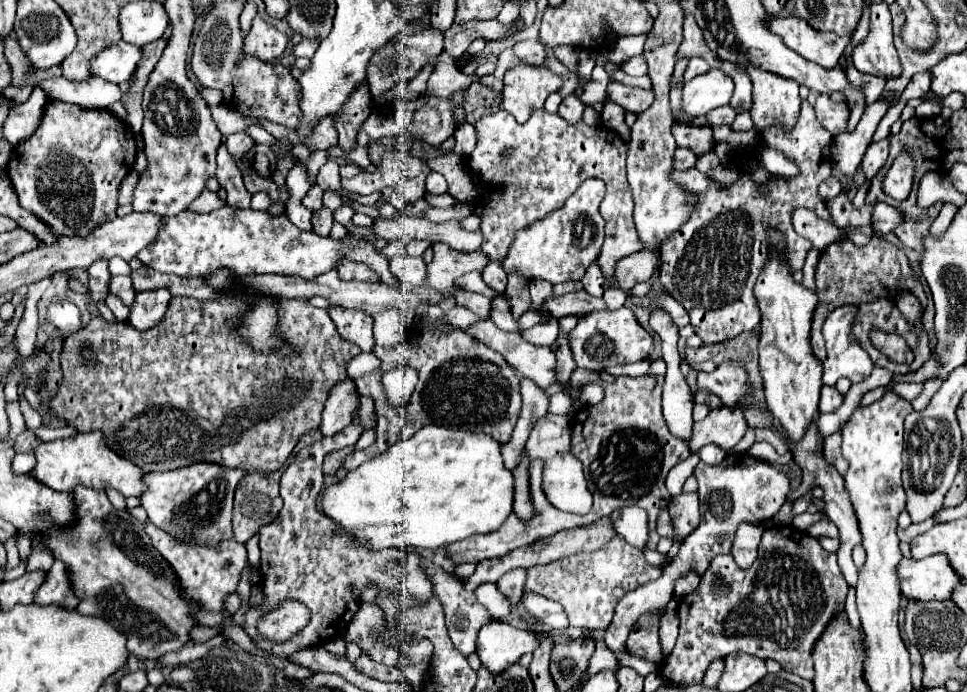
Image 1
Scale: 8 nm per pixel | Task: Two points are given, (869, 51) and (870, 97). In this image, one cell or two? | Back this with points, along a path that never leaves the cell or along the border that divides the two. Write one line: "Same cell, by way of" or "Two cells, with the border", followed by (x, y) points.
Two cells, with the border (852, 66), (855, 66), (855, 69), (857, 69), (858, 72), (867, 75), (874, 75), (875, 77), (882, 77), (886, 80)

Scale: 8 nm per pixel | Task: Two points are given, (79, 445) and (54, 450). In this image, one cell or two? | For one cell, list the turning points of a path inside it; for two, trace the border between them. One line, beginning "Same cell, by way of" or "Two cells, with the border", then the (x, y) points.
Same cell, by way of (66, 454)

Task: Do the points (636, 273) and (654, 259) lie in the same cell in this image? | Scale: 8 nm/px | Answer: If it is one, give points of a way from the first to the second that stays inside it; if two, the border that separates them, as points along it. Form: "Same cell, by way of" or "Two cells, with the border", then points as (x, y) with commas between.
Same cell, by way of (645, 264)

